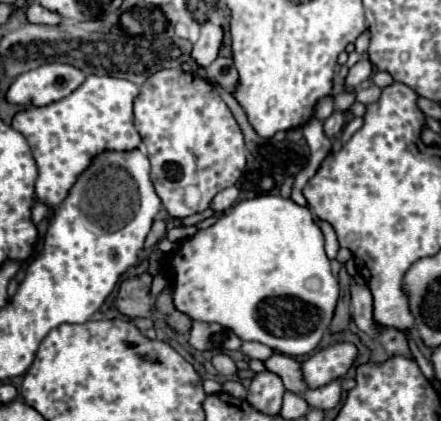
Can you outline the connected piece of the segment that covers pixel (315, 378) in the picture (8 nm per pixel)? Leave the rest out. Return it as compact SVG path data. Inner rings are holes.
M337 343L315 353L303 363L305 383L311 389L315 389L315 387L327 385L333 379L339 379L351 367L355 355L357 355L357 349L351 343Z

